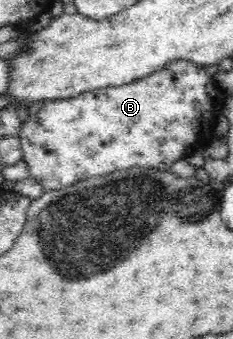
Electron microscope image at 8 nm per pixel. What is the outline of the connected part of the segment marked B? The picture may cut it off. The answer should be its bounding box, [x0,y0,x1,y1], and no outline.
[19,60,216,191]

